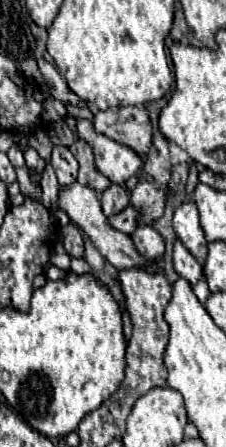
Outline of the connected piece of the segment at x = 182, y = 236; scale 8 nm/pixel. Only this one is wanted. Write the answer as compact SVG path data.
M193 200L183 202L173 216L173 228L177 232L177 238L185 244L185 248L203 262L207 256L207 240L199 224L199 212Z

